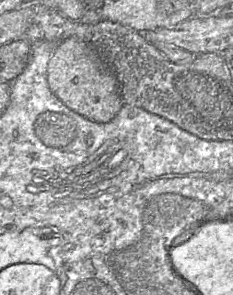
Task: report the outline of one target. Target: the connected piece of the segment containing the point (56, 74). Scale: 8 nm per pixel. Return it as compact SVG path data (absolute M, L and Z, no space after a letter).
M77 37L60 42L48 63L47 82L51 92L68 108L97 123L110 122L124 106L116 76Z

